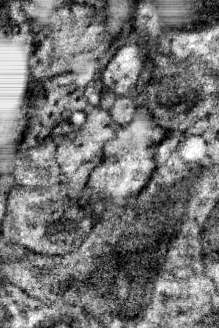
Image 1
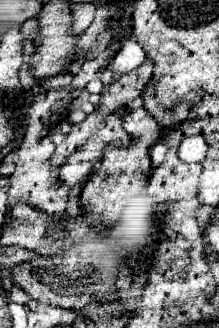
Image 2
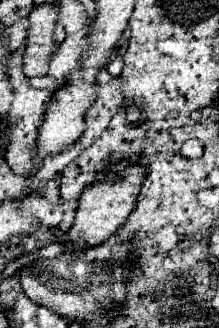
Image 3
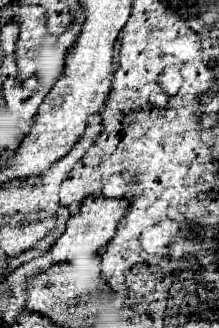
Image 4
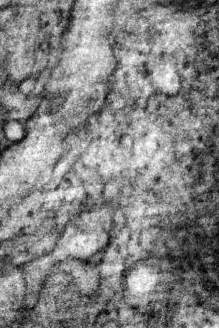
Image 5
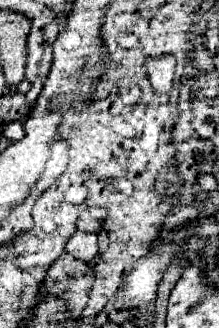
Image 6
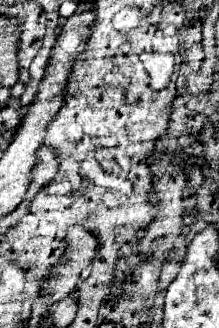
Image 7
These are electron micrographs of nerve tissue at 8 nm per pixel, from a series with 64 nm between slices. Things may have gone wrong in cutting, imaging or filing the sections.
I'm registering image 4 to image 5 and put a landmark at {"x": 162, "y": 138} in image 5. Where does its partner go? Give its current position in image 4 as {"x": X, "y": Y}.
{"x": 162, "y": 138}

